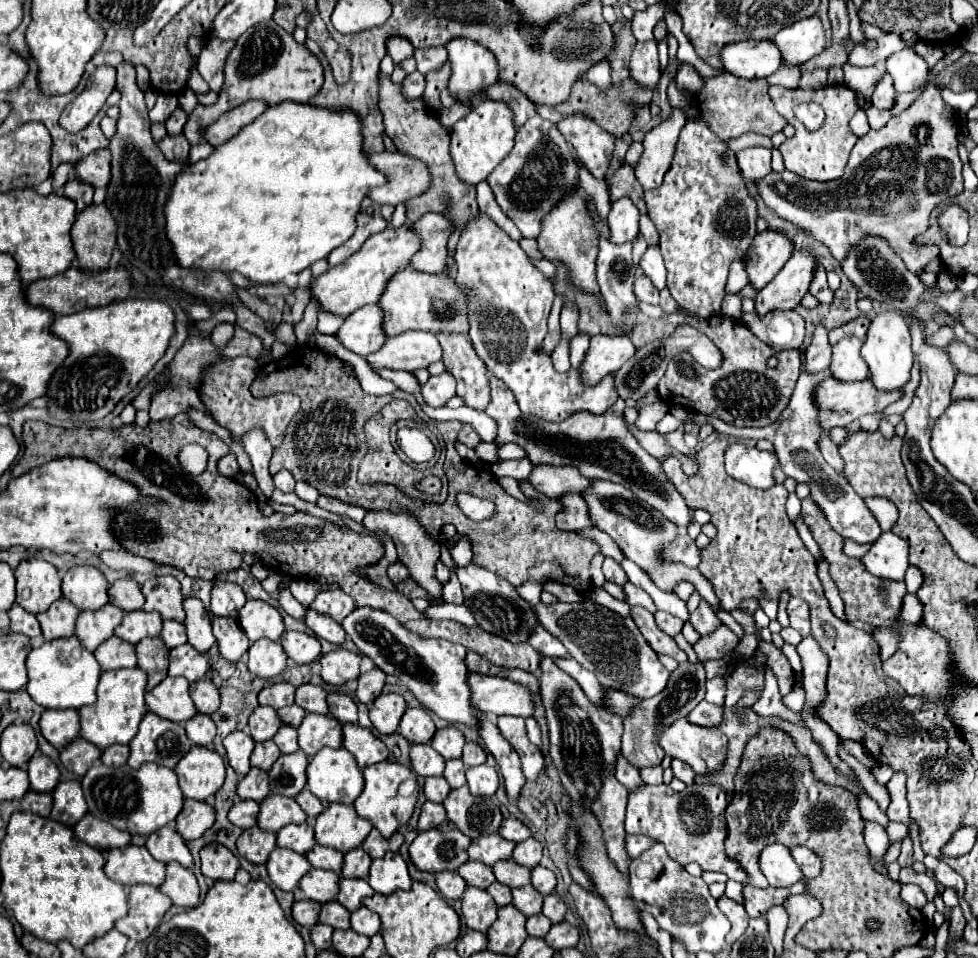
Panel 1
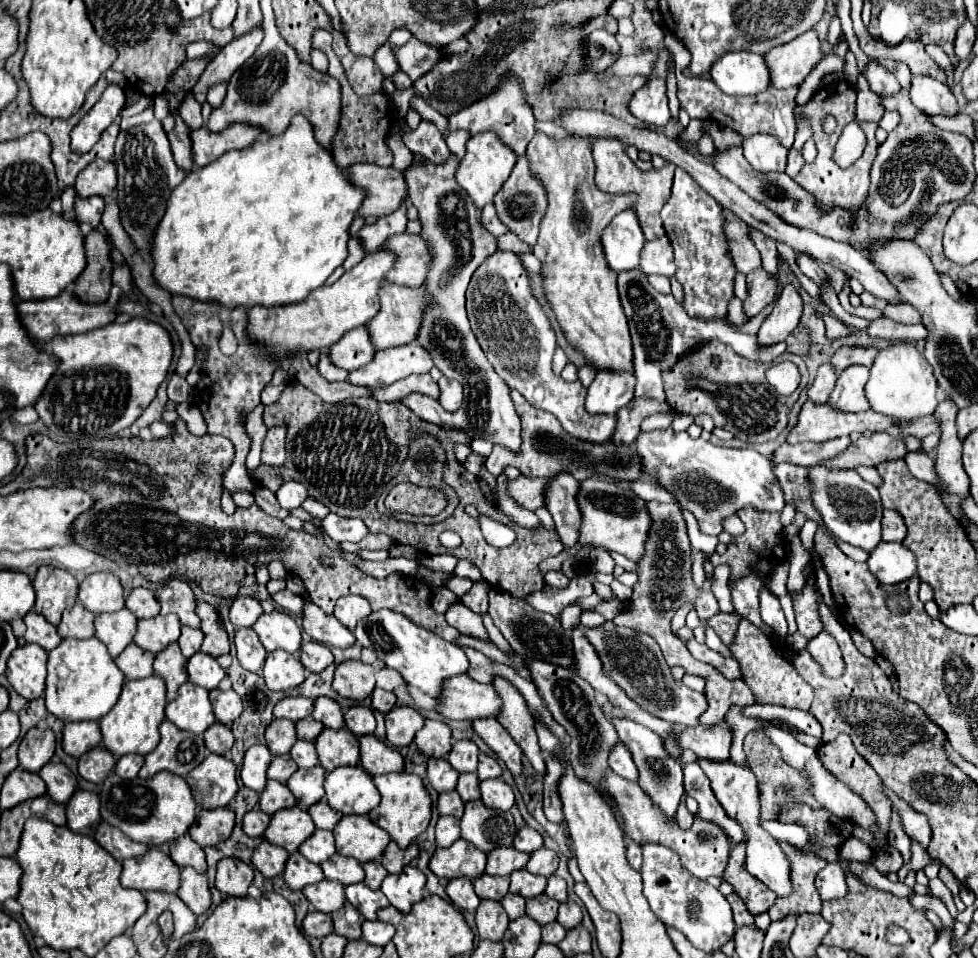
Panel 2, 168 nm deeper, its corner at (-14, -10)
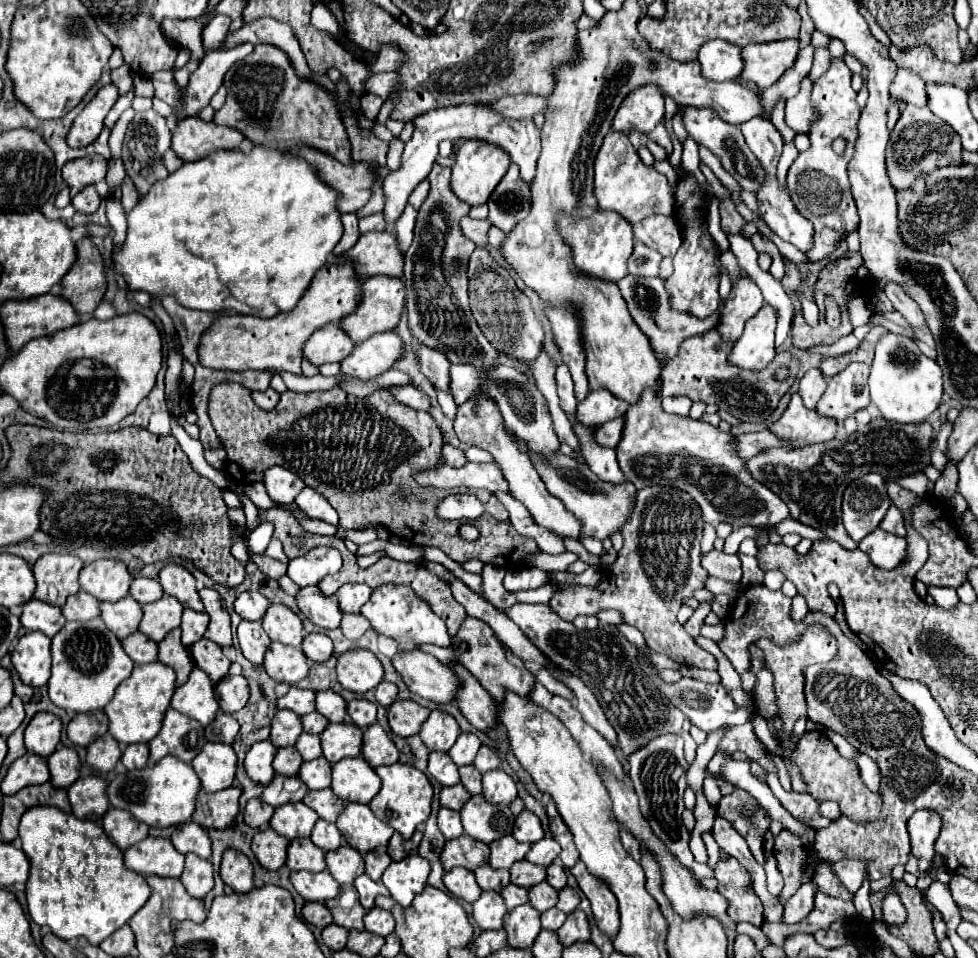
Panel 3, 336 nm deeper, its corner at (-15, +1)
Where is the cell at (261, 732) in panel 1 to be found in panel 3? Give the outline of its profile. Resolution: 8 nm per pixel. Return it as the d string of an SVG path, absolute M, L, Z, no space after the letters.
M279 710L273 718L271 724L271 736L269 740L277 746L277 748L285 748L285 746L295 746L297 738L301 736L303 728L301 728L301 720L295 712L289 710Z

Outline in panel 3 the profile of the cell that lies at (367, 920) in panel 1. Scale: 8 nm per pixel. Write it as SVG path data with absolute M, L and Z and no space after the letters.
M373 908L365 914L365 930L371 932L371 934L377 934L377 936L389 936L395 928L395 918L391 912L383 910L383 908Z

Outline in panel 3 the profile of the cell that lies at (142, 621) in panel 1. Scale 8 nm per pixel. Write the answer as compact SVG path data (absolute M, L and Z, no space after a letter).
M163 596L157 602L143 606L143 620L139 624L139 630L143 634L149 632L147 634L149 638L153 638L155 642L161 642L169 630L179 628L181 612L183 612L183 606L177 598Z

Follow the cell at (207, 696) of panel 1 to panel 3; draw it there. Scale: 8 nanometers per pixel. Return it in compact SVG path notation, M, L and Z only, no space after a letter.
M225 676L221 682L215 684L215 698L223 712L239 712L249 700L247 680L243 676Z

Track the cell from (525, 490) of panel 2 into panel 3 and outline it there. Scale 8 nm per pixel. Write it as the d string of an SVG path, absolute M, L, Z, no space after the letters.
M467 462L461 468L441 466L417 472L413 476L419 486L435 486L435 488L483 488L489 492L503 490L507 492L507 482L503 482L503 474L495 464L473 464Z

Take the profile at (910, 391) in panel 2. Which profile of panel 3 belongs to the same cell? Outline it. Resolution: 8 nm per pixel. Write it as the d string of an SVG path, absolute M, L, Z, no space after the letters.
M885 332L875 346L875 360L869 374L869 390L871 402L879 408L883 418L901 424L919 424L941 404L943 374L939 364L927 358L911 338Z

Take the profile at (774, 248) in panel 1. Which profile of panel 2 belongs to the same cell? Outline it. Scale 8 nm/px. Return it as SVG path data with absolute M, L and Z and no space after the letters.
M762 267L748 273L748 299L744 301L744 311L748 317L758 315L764 307L768 307L780 291L778 275L766 273Z

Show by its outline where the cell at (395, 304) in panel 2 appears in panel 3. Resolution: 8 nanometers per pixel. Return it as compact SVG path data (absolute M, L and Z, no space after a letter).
M369 276L367 280L363 280L363 296L359 306L355 308L355 312L347 314L345 318L339 320L339 328L355 342L363 342L367 340L371 334L377 332L387 332L391 328L395 328L395 324L399 322L401 310L403 310L403 302L405 302L405 286L399 278L391 278L391 276Z

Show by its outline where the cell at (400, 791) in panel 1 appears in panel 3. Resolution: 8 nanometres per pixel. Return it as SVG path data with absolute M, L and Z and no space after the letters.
M391 764L391 766L379 766L375 770L383 782L379 794L369 802L369 808L375 812L375 816L383 822L387 822L391 828L395 828L403 838L411 838L415 828L423 824L431 814L431 798L433 798L433 786L429 778L407 764Z

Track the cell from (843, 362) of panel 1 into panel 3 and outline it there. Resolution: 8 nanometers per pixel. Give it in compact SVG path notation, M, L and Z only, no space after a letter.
M853 362L835 378L829 378L829 386L821 396L815 412L837 424L843 424L847 416L869 404L869 366Z

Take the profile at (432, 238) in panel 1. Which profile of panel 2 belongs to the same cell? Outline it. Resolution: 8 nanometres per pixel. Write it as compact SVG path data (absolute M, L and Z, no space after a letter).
M402 233L392 237L386 243L386 249L392 249L398 255L394 269L388 273L388 281L398 285L422 287L432 265L430 245L420 233Z

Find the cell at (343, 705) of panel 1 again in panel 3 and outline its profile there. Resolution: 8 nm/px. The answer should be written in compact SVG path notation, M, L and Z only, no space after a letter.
M359 698L359 700L351 700L349 704L347 704L347 714L349 714L349 718L353 720L353 724L357 724L359 728L367 728L367 726L371 726L371 724L375 724L377 720L377 706L373 704L373 702L369 702L369 700L363 700L363 698Z

